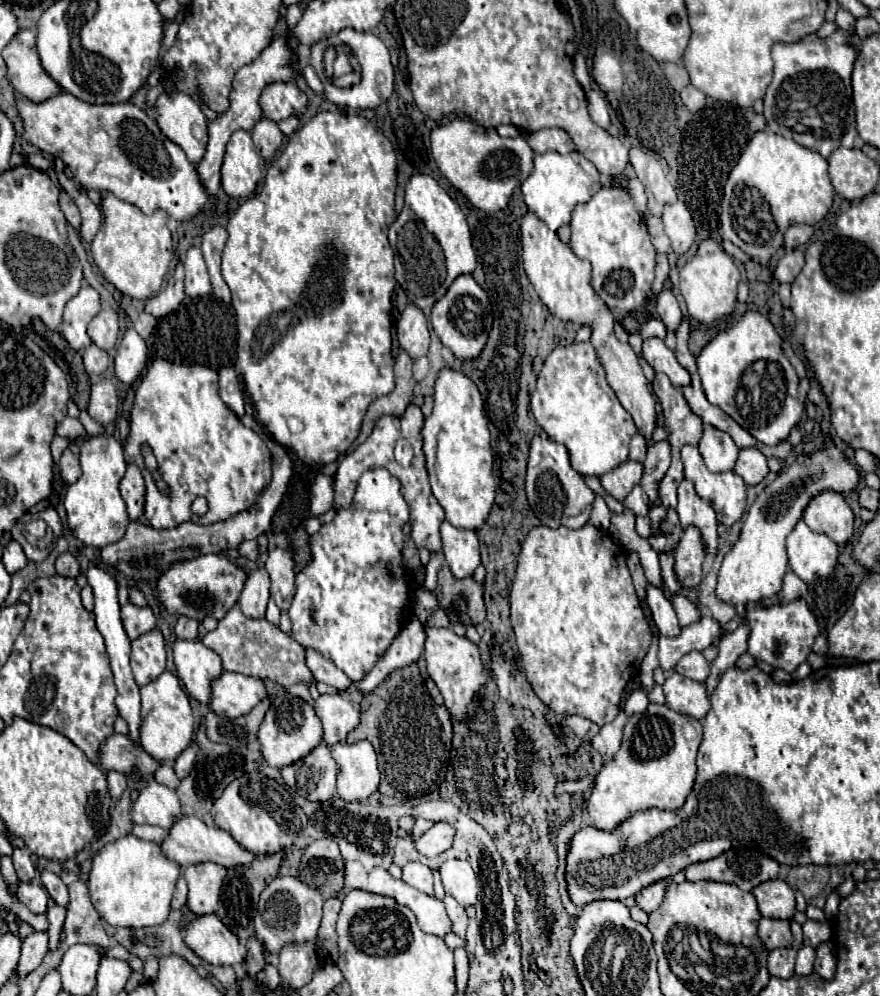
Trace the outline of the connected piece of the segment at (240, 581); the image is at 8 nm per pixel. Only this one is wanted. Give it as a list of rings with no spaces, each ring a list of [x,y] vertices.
[[[204,555],[192,561],[176,563],[170,571],[166,571],[158,581],[156,595],[170,613],[186,615],[196,621],[202,621],[204,617],[222,619],[238,601],[246,579],[248,573],[226,555]]]

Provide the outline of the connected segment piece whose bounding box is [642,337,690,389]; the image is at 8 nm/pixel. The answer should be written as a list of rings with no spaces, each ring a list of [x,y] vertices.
[[[652,337],[644,341],[642,353],[646,357],[646,361],[654,367],[656,373],[666,373],[672,381],[674,387],[686,387],[690,385],[690,373],[676,361],[674,351],[670,351],[662,339]]]

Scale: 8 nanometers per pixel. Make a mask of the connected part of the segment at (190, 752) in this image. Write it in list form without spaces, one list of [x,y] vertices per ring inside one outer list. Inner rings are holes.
[[[194,739],[192,745],[174,763],[174,771],[176,771],[178,779],[184,779],[192,771],[192,765],[196,765],[196,753],[200,753],[200,749],[196,744],[196,739]]]

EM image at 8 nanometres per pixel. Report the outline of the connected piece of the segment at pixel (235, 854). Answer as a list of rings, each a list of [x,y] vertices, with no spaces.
[[[186,815],[180,817],[172,825],[168,839],[160,847],[168,859],[176,861],[182,867],[202,863],[202,861],[212,861],[212,863],[218,863],[224,867],[232,867],[232,865],[248,865],[254,859],[254,855],[250,851],[242,849],[226,831],[222,831],[218,827],[208,827],[198,817],[186,817]]]

